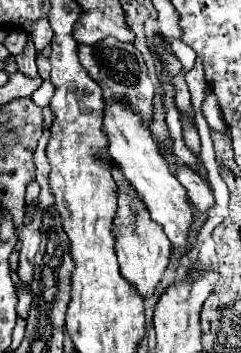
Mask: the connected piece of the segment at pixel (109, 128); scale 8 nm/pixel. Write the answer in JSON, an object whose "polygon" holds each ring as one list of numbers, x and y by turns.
{"polygon":[[111,101,105,103,105,115,103,115,103,133,107,135,107,153,109,157,121,167,123,175,135,185,137,193,145,201,151,219,163,227,169,241,175,249,187,253,187,233,191,225,191,207,187,203,187,191,177,181,169,165,165,163,163,155,157,149,157,141,153,139,151,131,143,125,143,117,135,113,135,109,123,101]]}

